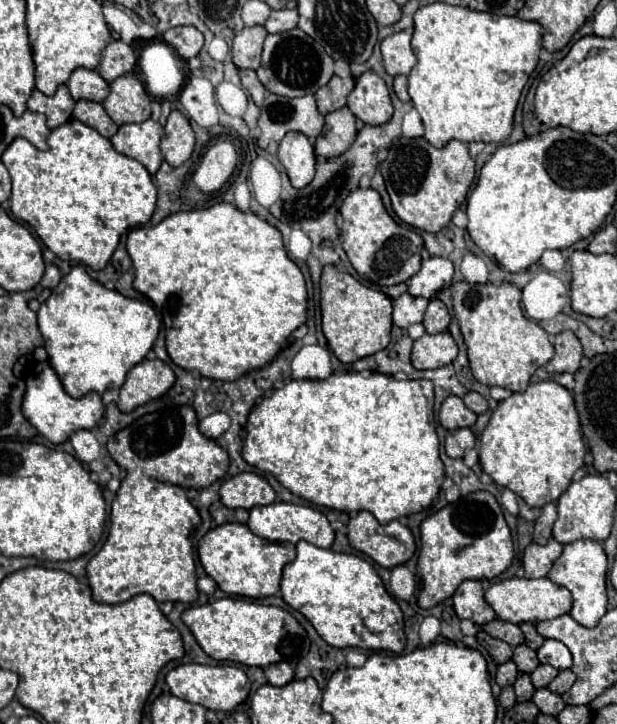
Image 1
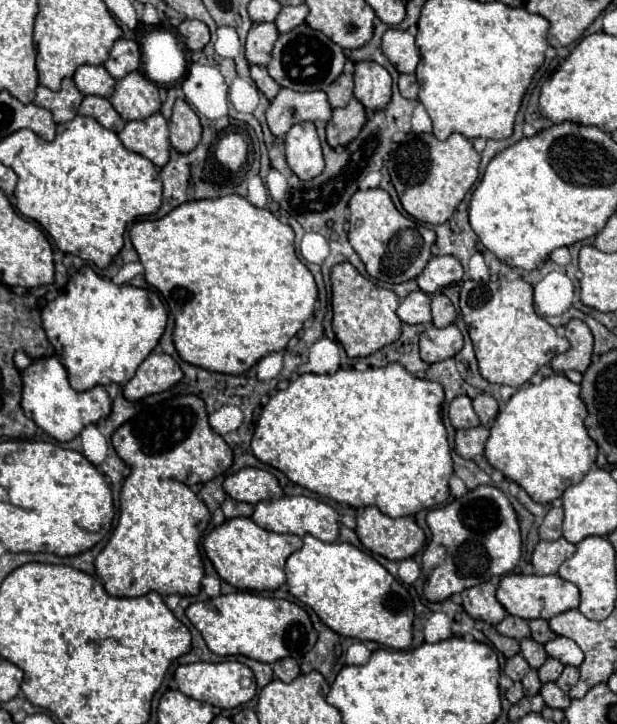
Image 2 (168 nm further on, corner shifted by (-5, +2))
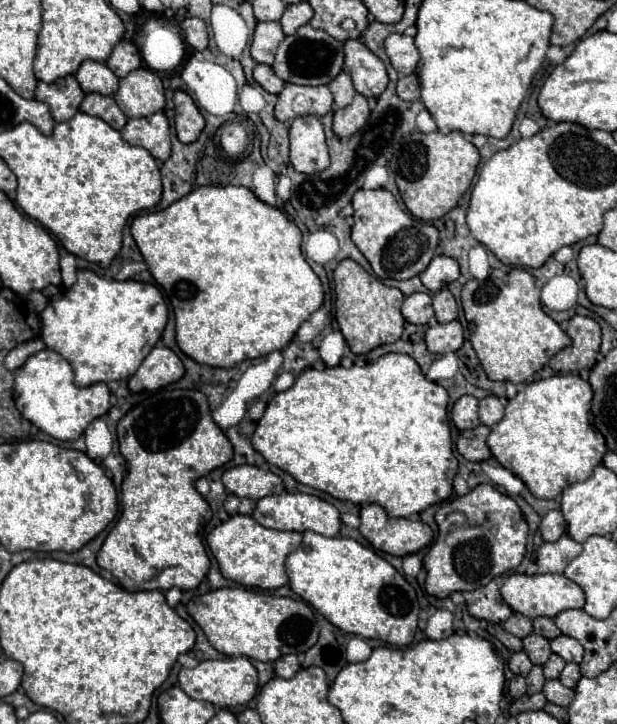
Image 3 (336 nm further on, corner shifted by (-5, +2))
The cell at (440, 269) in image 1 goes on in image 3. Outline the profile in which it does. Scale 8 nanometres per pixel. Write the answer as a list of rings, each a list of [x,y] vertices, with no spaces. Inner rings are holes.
[[[436,255],[432,259],[432,263],[420,273],[422,283],[430,289],[430,291],[440,291],[446,285],[450,285],[452,281],[456,281],[460,275],[458,271],[458,263],[452,257],[446,255]]]

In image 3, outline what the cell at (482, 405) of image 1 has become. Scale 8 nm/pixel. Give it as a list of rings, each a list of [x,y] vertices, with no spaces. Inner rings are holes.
[[[488,395],[488,397],[484,397],[480,401],[478,415],[480,415],[480,423],[492,427],[504,417],[504,405],[502,405],[502,401],[496,395]]]

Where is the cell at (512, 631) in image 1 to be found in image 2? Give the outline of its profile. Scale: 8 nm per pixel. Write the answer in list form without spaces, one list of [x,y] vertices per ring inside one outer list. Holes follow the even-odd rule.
[[[506,615],[506,617],[496,625],[496,631],[498,631],[500,635],[512,637],[512,639],[516,639],[516,641],[522,641],[522,639],[530,637],[528,621],[526,621],[526,619],[520,619],[520,617],[514,617],[514,615]]]

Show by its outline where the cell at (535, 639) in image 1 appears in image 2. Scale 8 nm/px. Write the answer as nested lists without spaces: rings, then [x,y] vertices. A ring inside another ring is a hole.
[[[532,619],[530,621],[530,629],[532,629],[532,639],[536,641],[536,643],[548,643],[548,641],[552,641],[556,635],[550,631],[550,627],[548,627],[548,621],[546,619]]]

